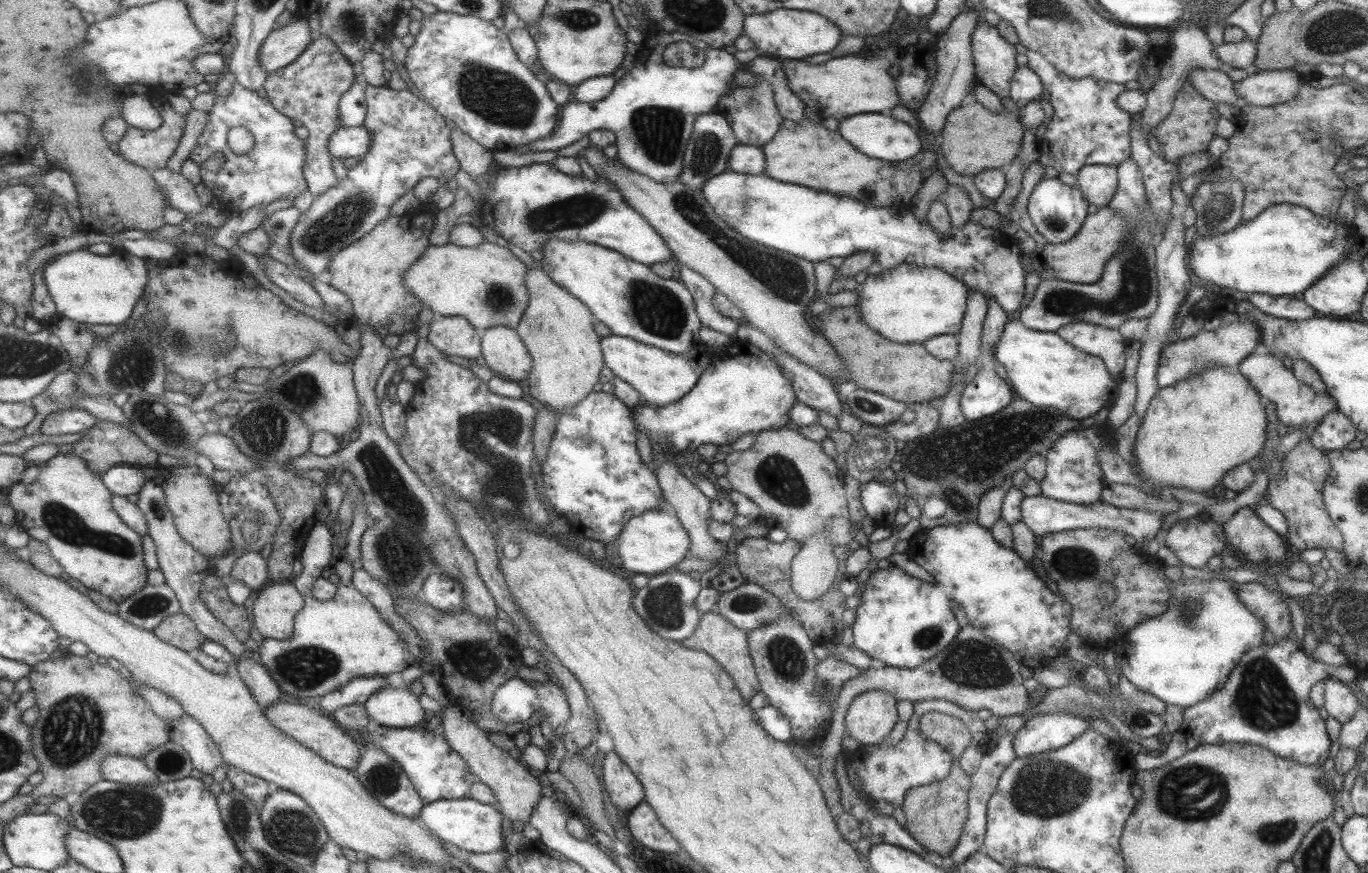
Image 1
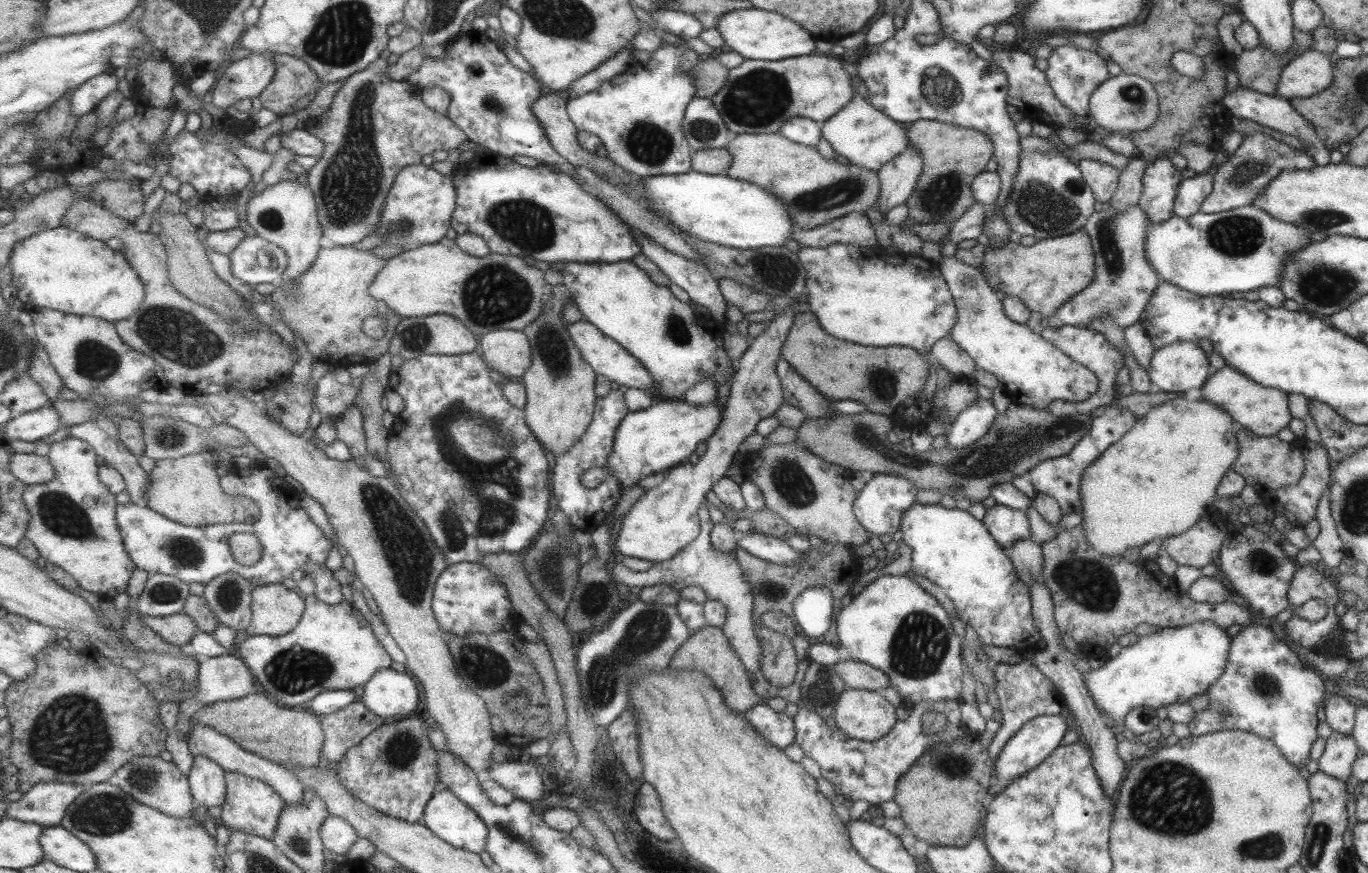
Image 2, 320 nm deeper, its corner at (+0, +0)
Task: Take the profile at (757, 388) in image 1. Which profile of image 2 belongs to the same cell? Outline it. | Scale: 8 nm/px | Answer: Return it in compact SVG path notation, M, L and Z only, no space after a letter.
M656 399L649 408L628 411L615 429L606 465L585 470L581 484L594 489L606 478L614 476L622 487L631 486L654 472L682 464L687 457L694 458L695 446L712 434L723 410L716 405L716 400L705 406L693 406L683 399Z

